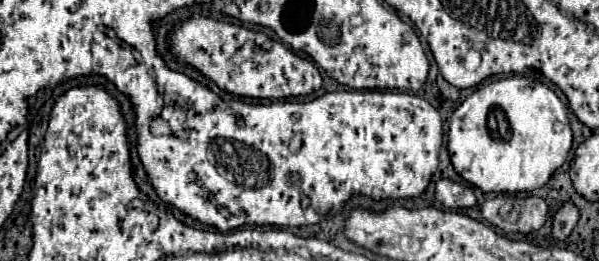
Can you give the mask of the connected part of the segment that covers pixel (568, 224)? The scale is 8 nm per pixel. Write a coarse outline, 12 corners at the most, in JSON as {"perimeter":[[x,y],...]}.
{"perimeter":[[573,202],[553,218],[553,238],[565,240],[581,218]]}

